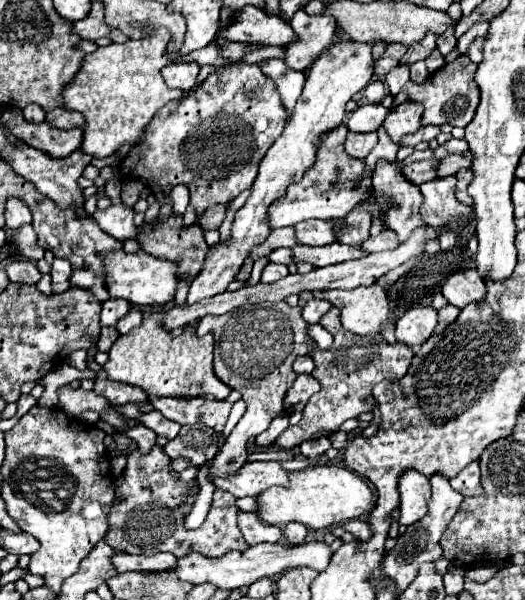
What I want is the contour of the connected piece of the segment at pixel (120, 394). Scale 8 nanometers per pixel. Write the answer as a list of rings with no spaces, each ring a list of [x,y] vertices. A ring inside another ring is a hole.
[[[93,345],[89,349],[89,369],[97,371],[97,379],[95,379],[95,393],[97,395],[103,395],[111,405],[123,405],[123,403],[145,403],[147,401],[147,395],[141,387],[131,387],[131,385],[125,385],[125,383],[115,383],[111,379],[107,379],[107,373],[103,371],[101,365],[97,365],[93,361],[93,355],[97,353],[97,345]]]

